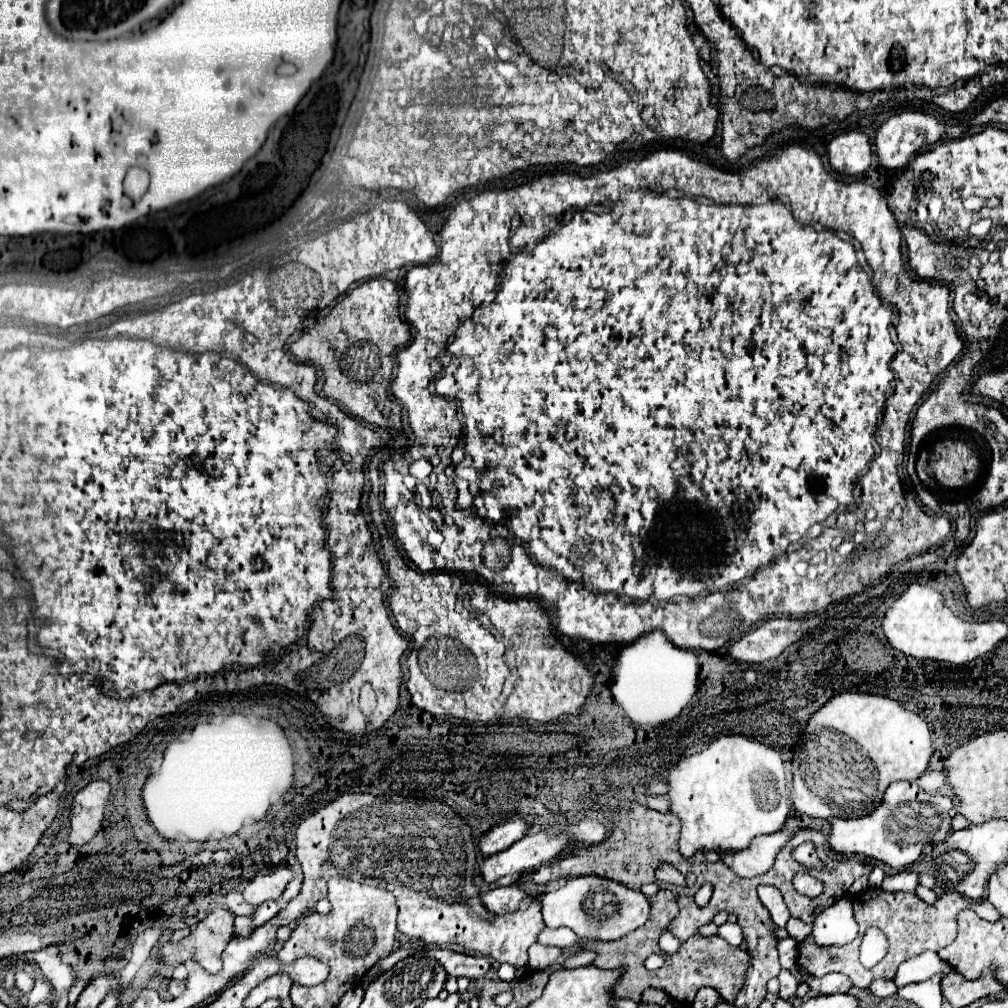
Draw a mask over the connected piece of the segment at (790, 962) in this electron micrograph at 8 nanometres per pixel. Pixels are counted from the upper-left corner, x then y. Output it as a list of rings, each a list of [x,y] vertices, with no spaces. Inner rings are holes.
[[[784,938],[778,942],[778,952],[782,968],[792,968],[798,958],[798,942],[794,938]]]

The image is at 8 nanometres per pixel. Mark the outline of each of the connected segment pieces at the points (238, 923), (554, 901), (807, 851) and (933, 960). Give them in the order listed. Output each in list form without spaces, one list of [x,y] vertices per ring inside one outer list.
[[[236,916],[234,918],[234,930],[238,936],[248,936],[254,928],[252,928],[252,922],[248,916]]]
[[[594,876],[570,878],[560,890],[542,894],[542,916],[546,926],[570,928],[580,940],[618,940],[640,928],[650,912],[648,898],[632,888]]]
[[[804,842],[804,844],[800,844],[798,848],[794,848],[792,858],[794,858],[796,862],[804,864],[806,868],[814,868],[814,870],[826,868],[824,862],[818,858],[818,854],[816,854],[816,846],[814,846],[812,842]]]
[[[922,952],[920,956],[912,956],[908,958],[908,962],[900,964],[894,982],[898,988],[908,986],[912,982],[920,982],[920,980],[928,980],[938,972],[952,972],[952,968],[948,968],[948,964],[944,964],[940,960],[940,956],[936,952]]]

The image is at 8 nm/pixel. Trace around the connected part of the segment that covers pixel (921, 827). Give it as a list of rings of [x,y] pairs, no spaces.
[[[902,782],[902,792],[898,794],[896,788],[888,790],[882,804],[868,816],[862,818],[850,818],[850,820],[842,820],[842,818],[832,818],[832,834],[830,834],[830,846],[836,852],[842,854],[864,854],[870,856],[874,860],[880,860],[892,868],[904,868],[906,864],[912,864],[918,860],[918,856],[922,854],[924,844],[934,840],[934,832],[938,832],[944,826],[944,838],[952,832],[952,816],[950,816],[950,808],[954,808],[954,800],[950,796],[944,794],[930,794],[924,792],[916,782]]]

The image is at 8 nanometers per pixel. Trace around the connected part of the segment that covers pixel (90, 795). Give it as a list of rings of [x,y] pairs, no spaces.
[[[96,780],[74,796],[70,812],[70,838],[68,838],[70,844],[82,846],[90,842],[94,834],[102,828],[110,790],[112,790],[110,782]]]

